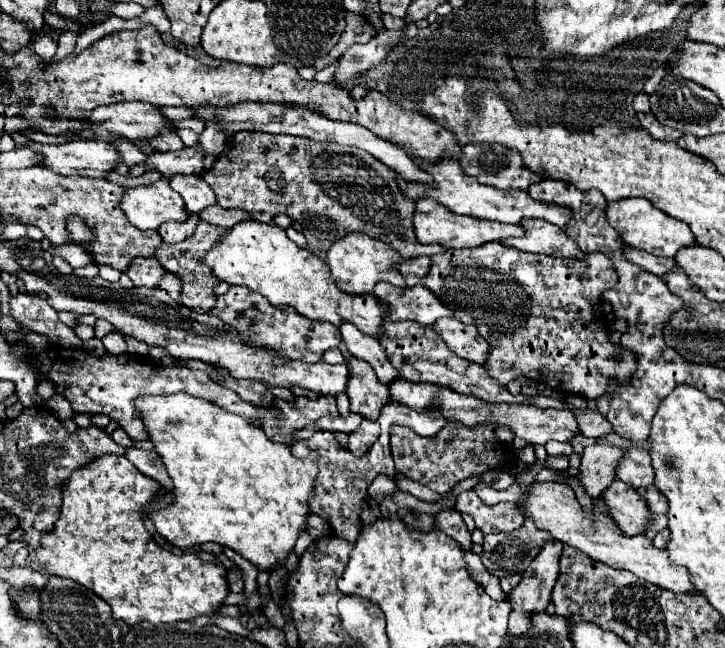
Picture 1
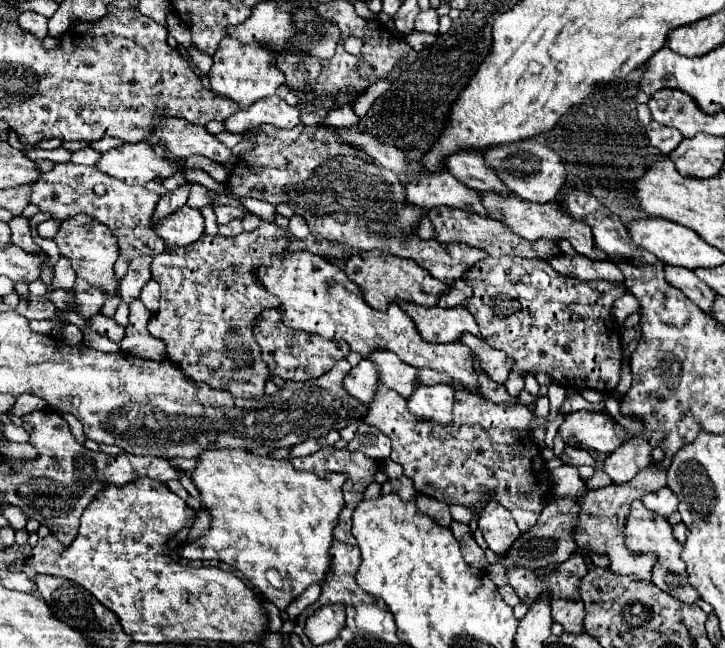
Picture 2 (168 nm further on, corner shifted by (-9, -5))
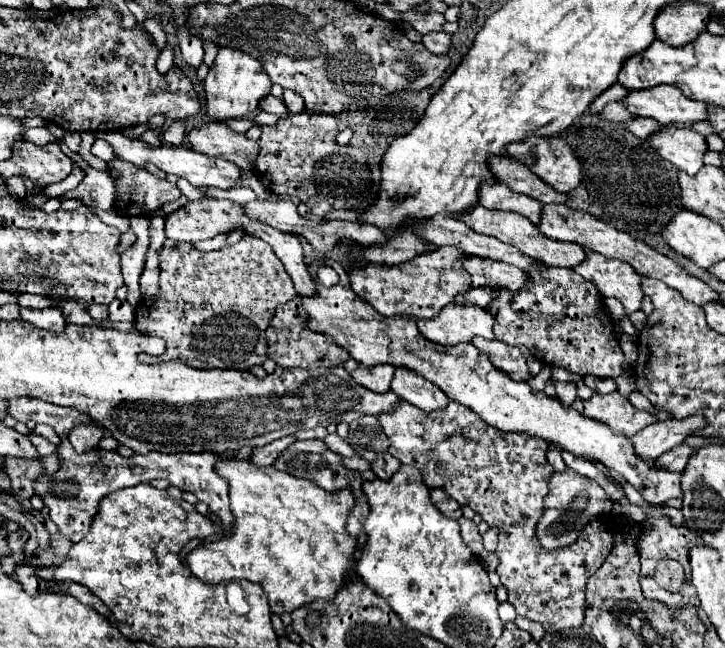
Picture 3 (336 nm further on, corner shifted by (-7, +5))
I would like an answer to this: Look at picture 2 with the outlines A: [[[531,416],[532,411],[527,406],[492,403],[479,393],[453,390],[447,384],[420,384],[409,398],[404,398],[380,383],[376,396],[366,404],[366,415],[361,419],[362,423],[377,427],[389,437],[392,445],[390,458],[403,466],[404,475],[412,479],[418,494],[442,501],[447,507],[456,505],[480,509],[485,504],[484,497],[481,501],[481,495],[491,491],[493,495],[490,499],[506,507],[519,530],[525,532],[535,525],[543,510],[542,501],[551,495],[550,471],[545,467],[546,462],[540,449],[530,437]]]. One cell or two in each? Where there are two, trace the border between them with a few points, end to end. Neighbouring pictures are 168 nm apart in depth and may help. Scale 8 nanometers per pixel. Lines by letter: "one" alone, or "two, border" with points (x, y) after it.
A: two, border (455, 390), (453, 418), (450, 423), (444, 425), (410, 412), (405, 405), (406, 398)

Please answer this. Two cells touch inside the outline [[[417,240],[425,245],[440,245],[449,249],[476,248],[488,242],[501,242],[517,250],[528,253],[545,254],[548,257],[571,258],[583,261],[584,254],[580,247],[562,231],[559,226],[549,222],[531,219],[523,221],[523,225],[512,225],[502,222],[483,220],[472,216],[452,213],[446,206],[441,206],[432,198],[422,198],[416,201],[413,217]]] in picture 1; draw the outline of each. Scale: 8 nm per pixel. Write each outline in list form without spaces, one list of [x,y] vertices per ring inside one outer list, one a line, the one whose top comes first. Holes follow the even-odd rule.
[[[422,198],[416,201],[413,217],[417,240],[425,245],[440,245],[449,249],[476,248],[488,242],[505,242],[511,237],[523,237],[525,231],[521,225],[483,220],[472,216],[452,213],[446,206],[441,206],[432,198]]]
[[[531,219],[521,225],[525,231],[523,237],[511,237],[505,245],[528,253],[545,254],[548,257],[571,258],[583,261],[584,254],[580,247],[562,231],[559,226],[549,222]]]

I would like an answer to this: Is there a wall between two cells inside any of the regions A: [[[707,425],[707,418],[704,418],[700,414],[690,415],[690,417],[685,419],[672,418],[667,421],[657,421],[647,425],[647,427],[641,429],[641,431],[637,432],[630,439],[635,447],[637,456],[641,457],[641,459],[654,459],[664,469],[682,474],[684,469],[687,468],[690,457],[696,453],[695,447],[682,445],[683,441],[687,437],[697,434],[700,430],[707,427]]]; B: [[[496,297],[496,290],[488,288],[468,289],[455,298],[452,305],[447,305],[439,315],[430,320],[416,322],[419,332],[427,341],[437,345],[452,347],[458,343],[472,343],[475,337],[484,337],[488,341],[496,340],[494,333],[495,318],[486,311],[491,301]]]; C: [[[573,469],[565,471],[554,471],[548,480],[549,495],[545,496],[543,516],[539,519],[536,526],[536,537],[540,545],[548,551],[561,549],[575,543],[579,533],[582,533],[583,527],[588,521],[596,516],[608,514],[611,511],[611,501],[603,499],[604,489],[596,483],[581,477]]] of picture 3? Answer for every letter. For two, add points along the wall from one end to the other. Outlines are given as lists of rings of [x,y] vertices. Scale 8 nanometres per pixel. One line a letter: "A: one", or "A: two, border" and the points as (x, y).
A: two, border (681, 444), (664, 452), (655, 459)
B: two, border (454, 304), (475, 304), (485, 309)
C: one

